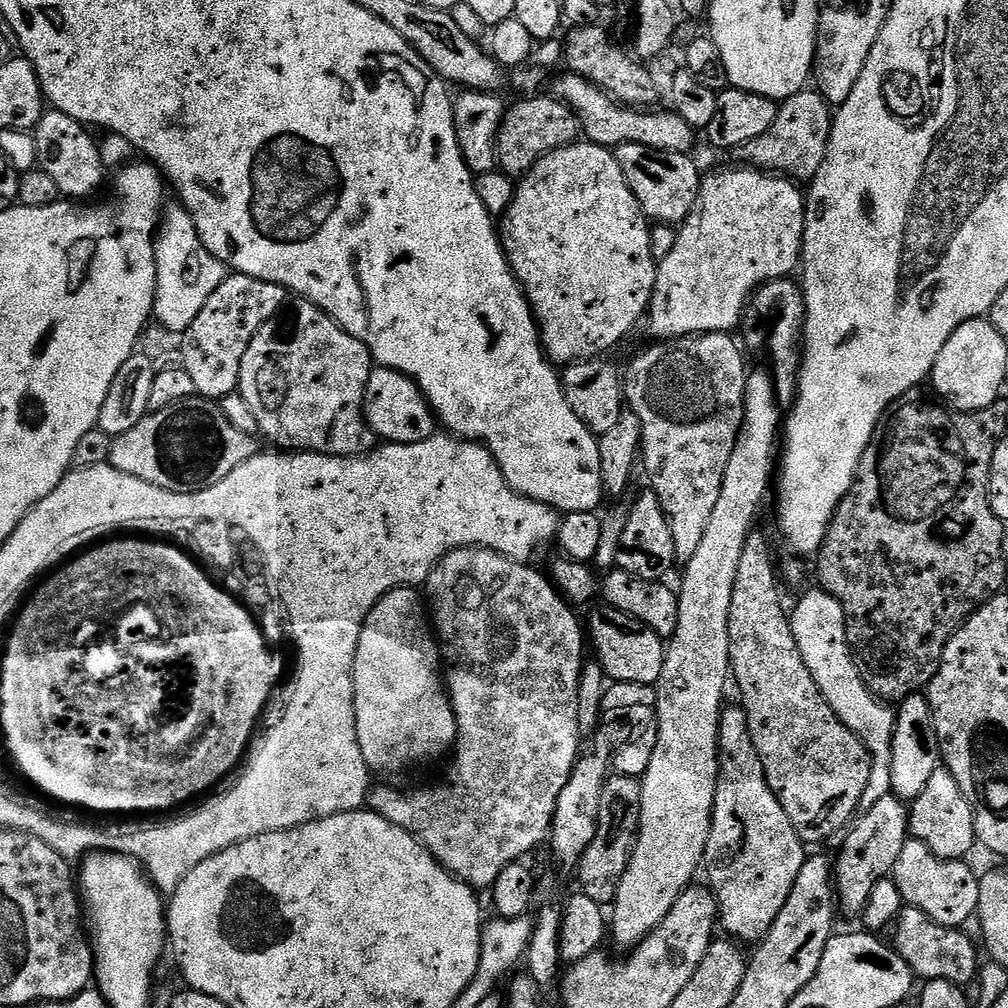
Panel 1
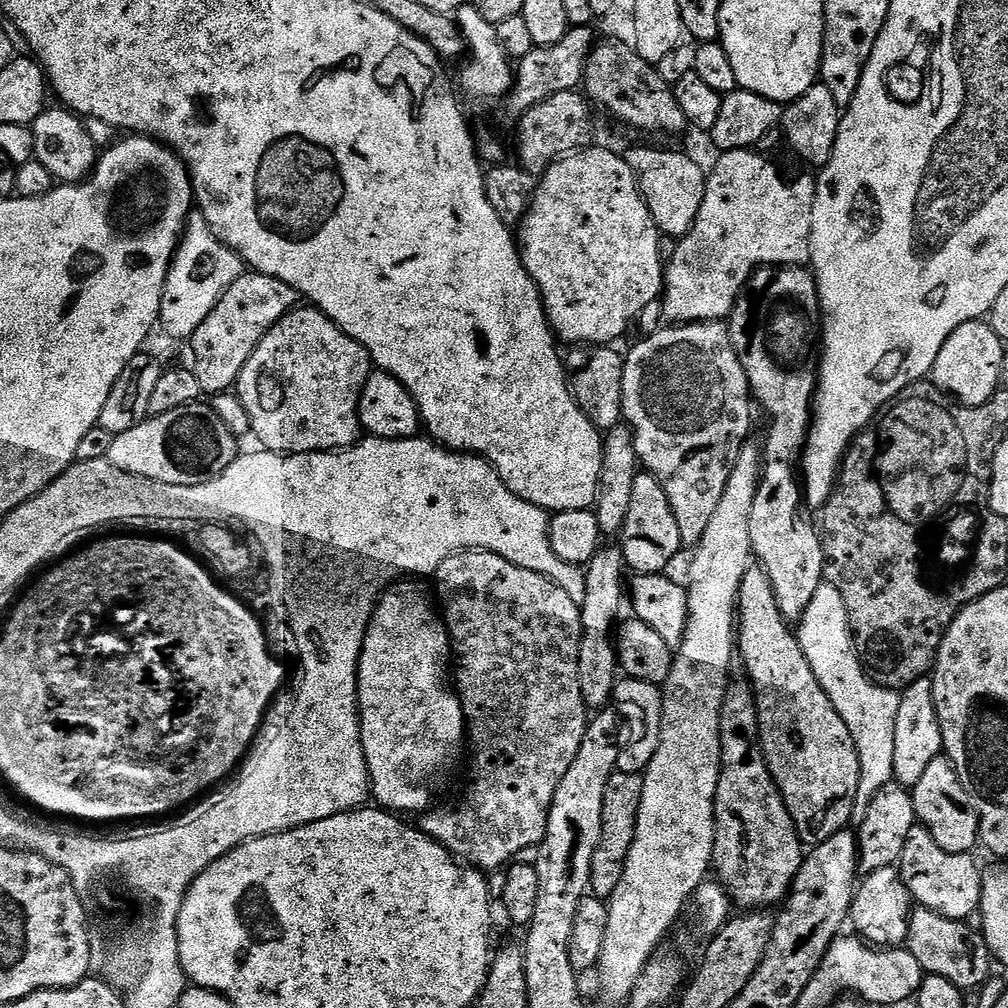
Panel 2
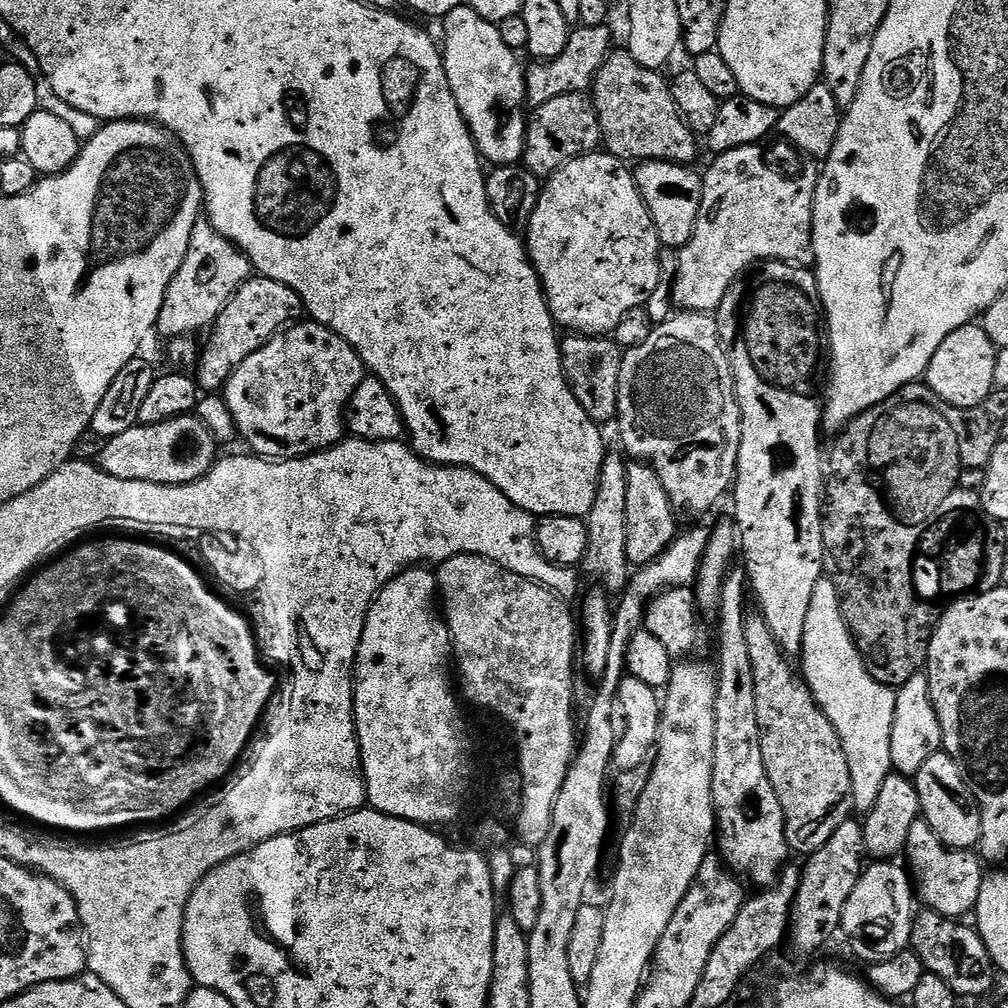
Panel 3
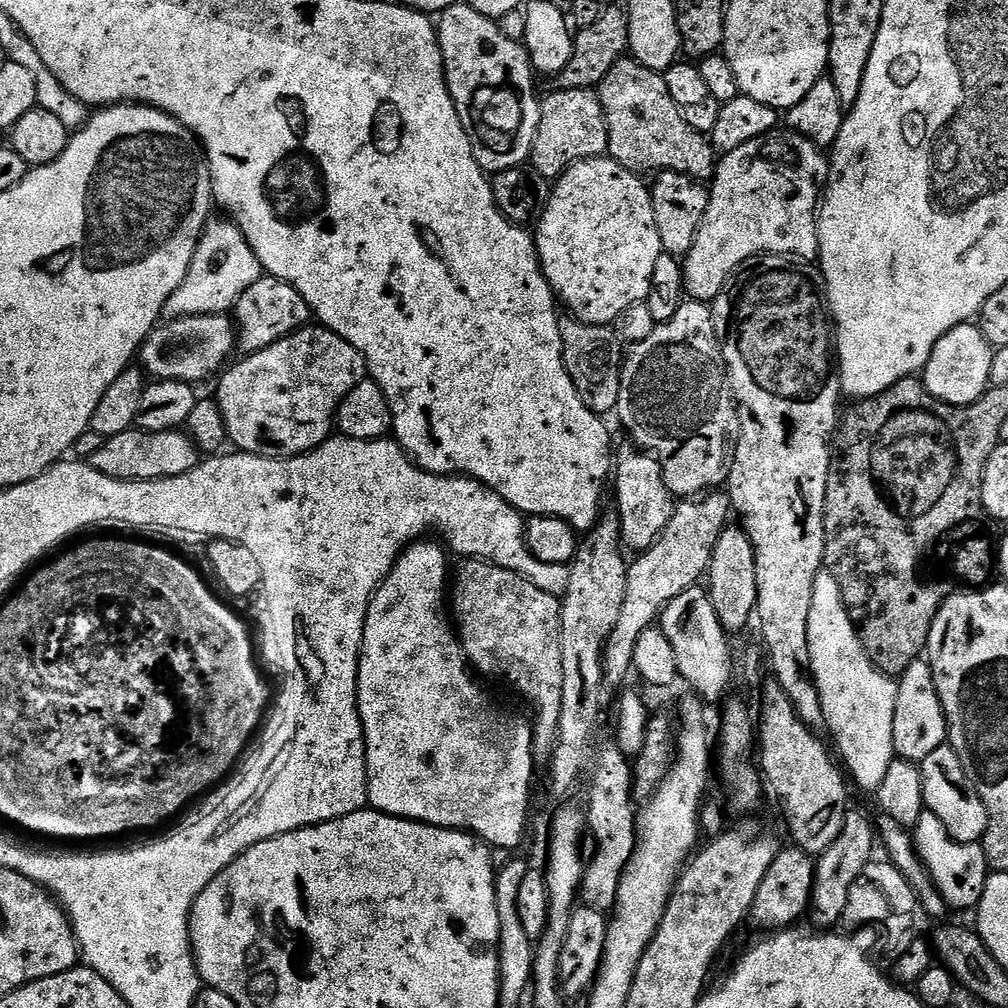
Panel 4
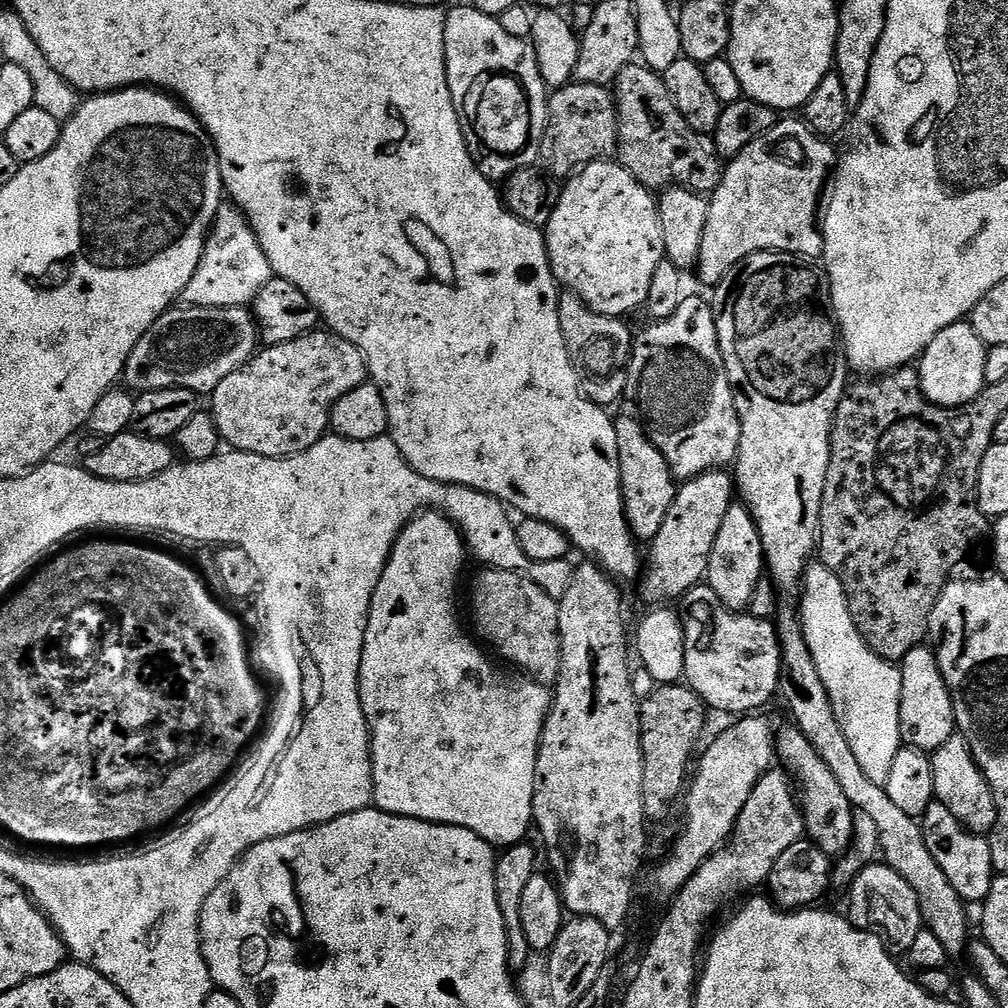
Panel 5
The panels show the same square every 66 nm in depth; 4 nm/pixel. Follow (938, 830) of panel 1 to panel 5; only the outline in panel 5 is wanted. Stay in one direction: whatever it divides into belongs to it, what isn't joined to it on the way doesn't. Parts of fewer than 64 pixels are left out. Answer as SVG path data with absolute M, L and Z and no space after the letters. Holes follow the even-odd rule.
M957 734L952 736L938 750L931 753L932 769L934 770L935 799L958 818L958 822L964 825L969 832L987 834L996 825L996 799L981 774L979 766L974 762L970 746L964 737Z

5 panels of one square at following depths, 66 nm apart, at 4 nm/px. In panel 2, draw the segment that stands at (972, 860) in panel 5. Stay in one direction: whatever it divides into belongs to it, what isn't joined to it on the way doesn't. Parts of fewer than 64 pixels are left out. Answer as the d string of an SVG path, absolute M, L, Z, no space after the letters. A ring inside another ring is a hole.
M922 826L910 830L906 838L906 846L898 861L898 871L908 888L913 901L919 907L929 908L940 916L961 922L967 916L975 917L980 906L982 894L982 868L972 861L967 852L950 854L930 838L928 831Z

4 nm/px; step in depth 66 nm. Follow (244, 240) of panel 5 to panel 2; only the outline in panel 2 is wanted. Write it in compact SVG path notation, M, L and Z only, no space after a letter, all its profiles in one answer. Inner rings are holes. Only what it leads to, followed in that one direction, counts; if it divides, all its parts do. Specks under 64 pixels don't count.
M199 210L189 215L184 234L176 246L176 255L168 268L160 299L159 331L176 340L187 341L206 320L222 294L245 271L246 265L237 252L232 251L213 235Z

